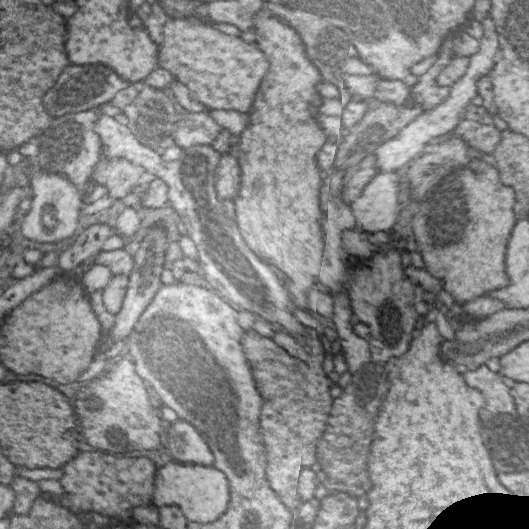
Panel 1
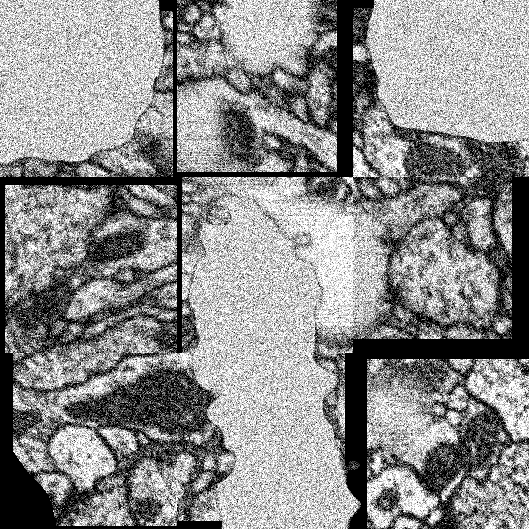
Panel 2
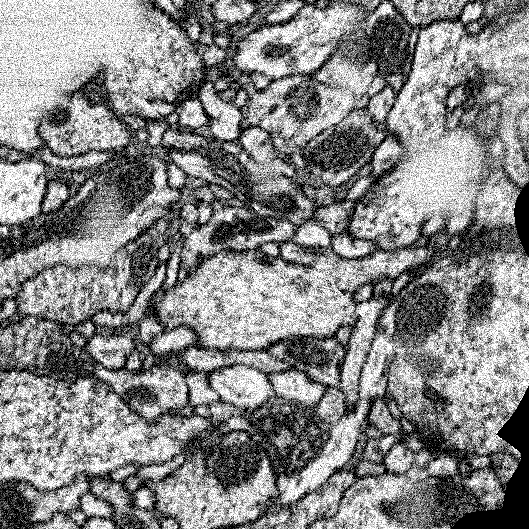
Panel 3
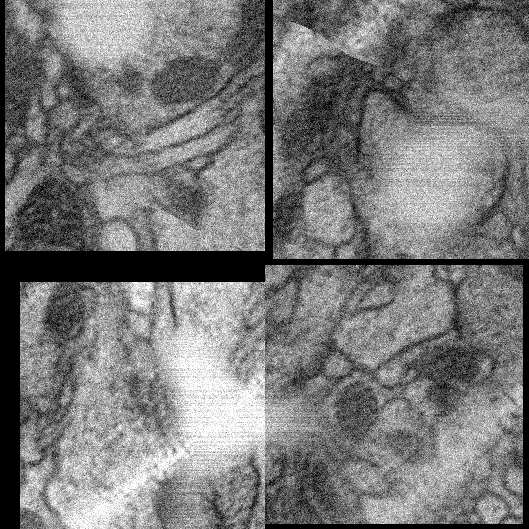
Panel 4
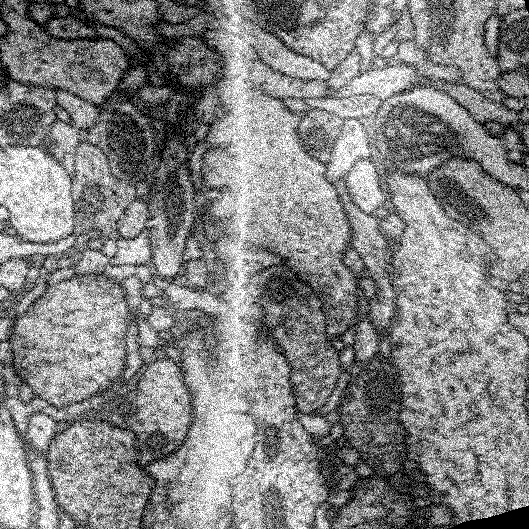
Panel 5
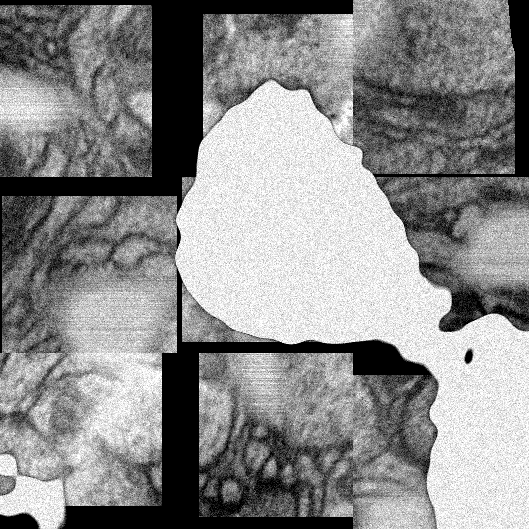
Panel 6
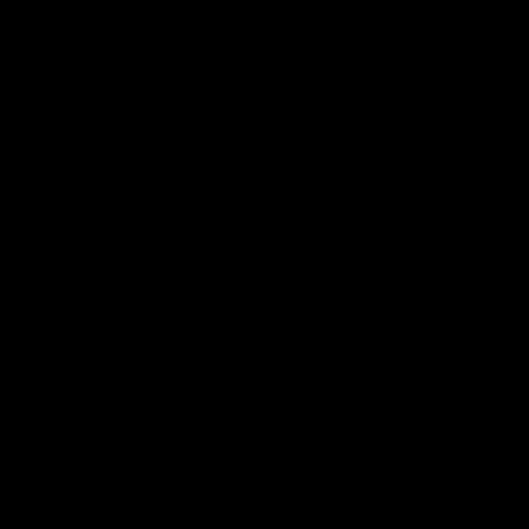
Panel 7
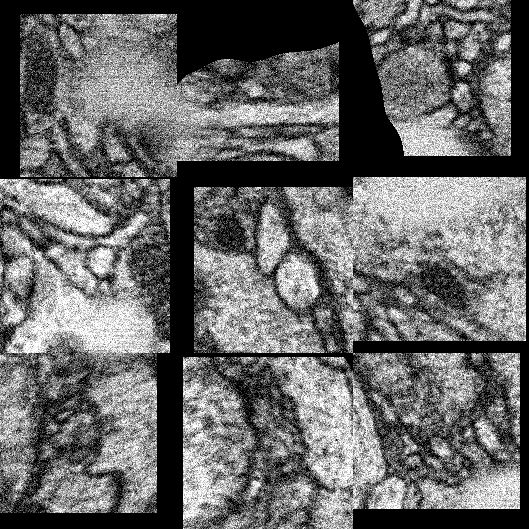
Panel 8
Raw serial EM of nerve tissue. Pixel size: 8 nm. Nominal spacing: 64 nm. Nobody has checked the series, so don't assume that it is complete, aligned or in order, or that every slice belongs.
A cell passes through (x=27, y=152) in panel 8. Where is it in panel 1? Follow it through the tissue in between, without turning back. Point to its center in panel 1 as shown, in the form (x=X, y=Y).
(x=158, y=194)

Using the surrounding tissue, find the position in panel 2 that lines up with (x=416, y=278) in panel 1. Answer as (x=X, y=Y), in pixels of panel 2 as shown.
(x=156, y=200)

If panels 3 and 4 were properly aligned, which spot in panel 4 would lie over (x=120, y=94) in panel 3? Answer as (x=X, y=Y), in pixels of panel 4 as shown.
(x=423, y=100)

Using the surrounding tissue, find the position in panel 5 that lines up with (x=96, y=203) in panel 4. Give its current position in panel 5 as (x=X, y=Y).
(x=366, y=136)

